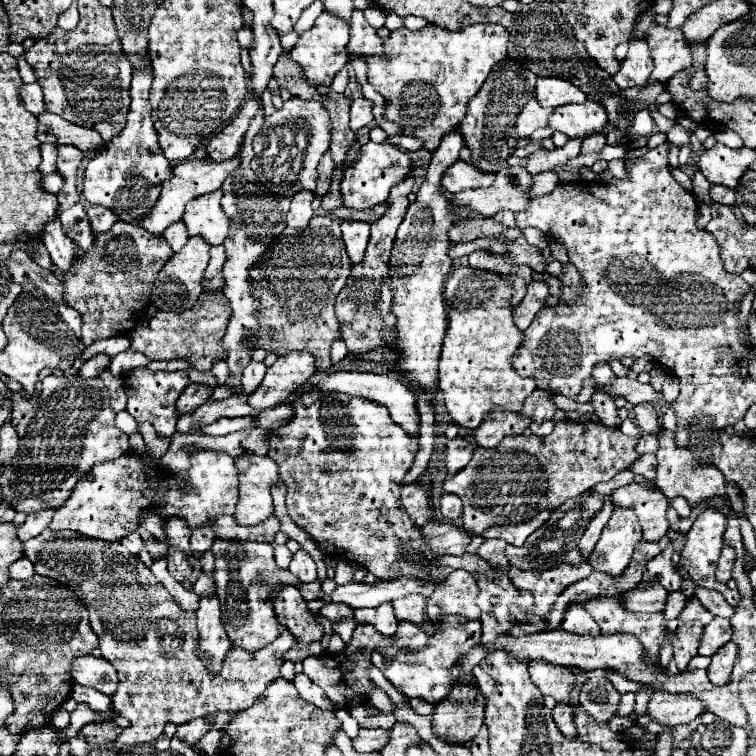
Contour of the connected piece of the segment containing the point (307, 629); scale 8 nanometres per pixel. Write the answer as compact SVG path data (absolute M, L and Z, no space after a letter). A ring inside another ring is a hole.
M283 586L279 596L273 600L275 616L281 626L285 626L297 642L317 642L323 638L323 628L311 616L307 602L303 600L299 588Z

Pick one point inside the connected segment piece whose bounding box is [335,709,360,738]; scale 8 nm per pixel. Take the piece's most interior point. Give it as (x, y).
(349, 725)

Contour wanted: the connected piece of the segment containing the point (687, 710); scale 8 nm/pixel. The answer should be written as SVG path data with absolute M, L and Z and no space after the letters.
M655 690L647 704L647 714L657 724L663 724L663 726L689 724L703 712L705 712L705 704L695 700L693 696L669 694L669 692L661 692L661 690Z

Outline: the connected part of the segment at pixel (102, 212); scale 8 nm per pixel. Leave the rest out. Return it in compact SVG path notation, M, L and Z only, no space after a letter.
M89 206L87 216L91 222L93 234L107 232L113 226L113 222L117 220L117 216L113 216L113 212L109 212L109 208L101 208L101 206Z

